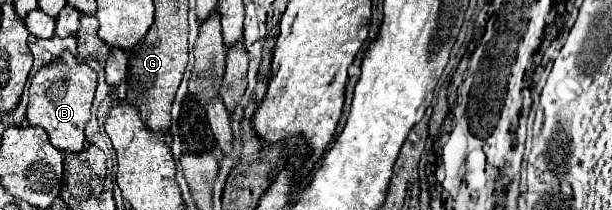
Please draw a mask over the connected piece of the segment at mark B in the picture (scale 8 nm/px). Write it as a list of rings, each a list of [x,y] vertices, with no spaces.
[[[69,50],[43,66],[31,80],[27,120],[31,126],[41,126],[49,134],[51,144],[61,152],[79,152],[85,146],[83,128],[89,120],[93,94],[97,88],[97,72],[79,62]]]

